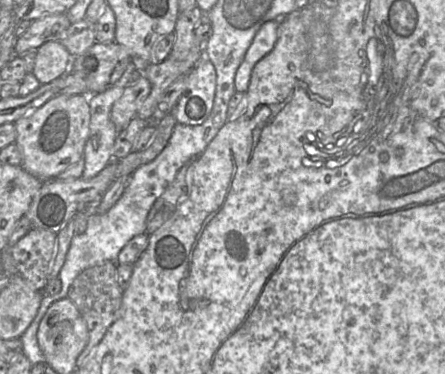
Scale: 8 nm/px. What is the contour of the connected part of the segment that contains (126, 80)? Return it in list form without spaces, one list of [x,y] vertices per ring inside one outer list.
[[[130,62],[113,87],[88,96],[90,132],[83,152],[84,170],[81,178],[95,177],[113,159],[113,146],[121,130],[118,130],[110,118],[111,109],[124,90],[137,80],[139,74],[135,64]]]

